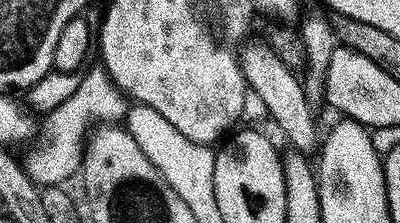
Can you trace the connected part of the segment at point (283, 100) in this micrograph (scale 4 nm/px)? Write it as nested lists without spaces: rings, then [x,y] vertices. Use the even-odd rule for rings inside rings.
[[[269,42],[254,43],[243,46],[240,51],[242,72],[246,78],[246,86],[262,98],[268,114],[274,118],[274,123],[286,134],[286,139],[291,148],[305,153],[314,153],[320,147],[320,131],[318,123],[314,120],[312,105],[306,100],[302,88],[302,80],[280,57],[270,48]],[[295,75],[295,76],[294,76]]]

